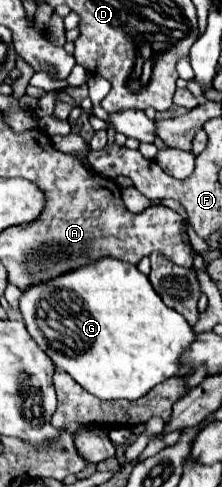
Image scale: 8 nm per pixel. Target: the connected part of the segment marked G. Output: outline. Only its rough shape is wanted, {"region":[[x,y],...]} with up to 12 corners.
{"region":[[134,264],[22,294],[30,336],[102,400],[190,372],[196,340]]}

